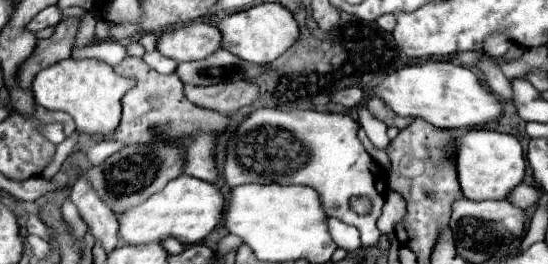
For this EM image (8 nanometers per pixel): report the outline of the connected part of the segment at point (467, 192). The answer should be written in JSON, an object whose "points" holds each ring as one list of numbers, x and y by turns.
{"points":[[473,128,463,132,455,142,455,168,461,192,469,200,501,200,509,190,521,184,525,176,525,158,515,136,497,130]]}

